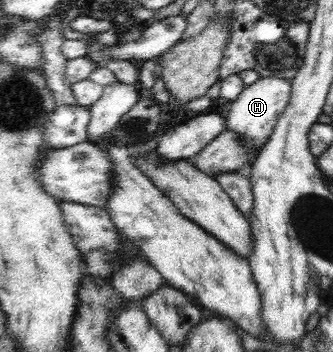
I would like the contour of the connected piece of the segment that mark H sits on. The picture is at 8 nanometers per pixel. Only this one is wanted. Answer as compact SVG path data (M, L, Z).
M259 77L254 83L247 85L232 102L229 114L226 116L226 128L242 134L244 142L249 147L253 147L258 155L277 119L281 116L281 113L284 113L291 98L291 91L292 82L290 78Z

